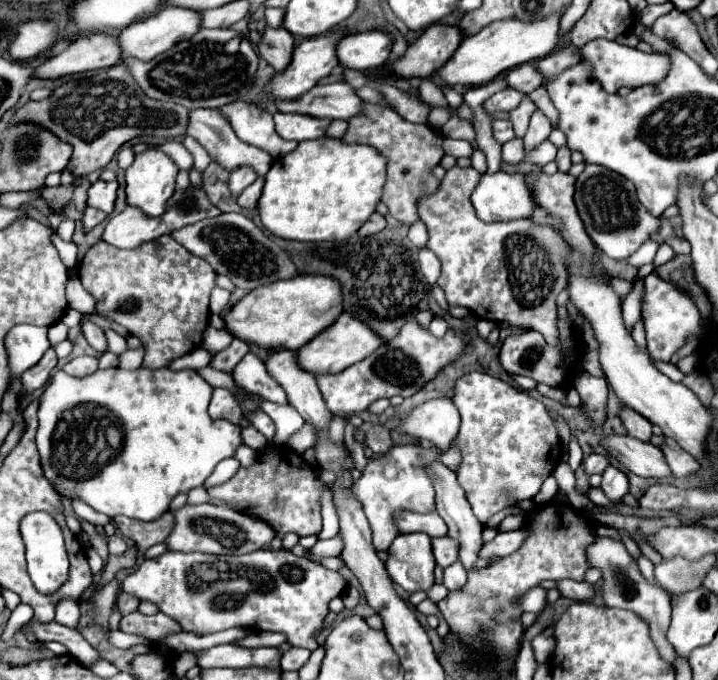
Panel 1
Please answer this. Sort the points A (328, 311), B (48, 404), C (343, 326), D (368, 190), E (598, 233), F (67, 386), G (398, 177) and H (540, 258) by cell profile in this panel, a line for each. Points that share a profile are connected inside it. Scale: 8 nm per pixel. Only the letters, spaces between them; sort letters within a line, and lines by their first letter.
A
B F
C
D
E
G
H

